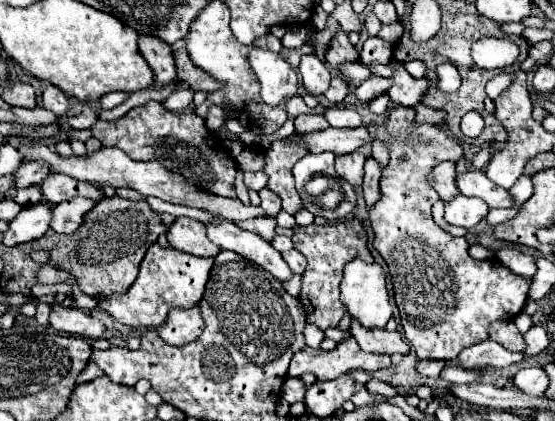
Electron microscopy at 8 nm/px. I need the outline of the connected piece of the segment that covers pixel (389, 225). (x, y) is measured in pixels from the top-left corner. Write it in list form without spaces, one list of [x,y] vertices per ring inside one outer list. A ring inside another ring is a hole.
[[[395,106],[389,110],[385,120],[385,132],[389,134],[391,160],[383,168],[381,176],[381,198],[369,208],[369,220],[375,232],[373,246],[383,256],[389,266],[395,302],[401,312],[401,326],[405,338],[415,348],[417,358],[421,360],[453,360],[458,357],[465,346],[487,340],[487,326],[493,320],[513,320],[525,306],[531,278],[517,276],[507,266],[497,264],[497,258],[473,260],[469,256],[469,244],[465,238],[455,238],[441,230],[431,216],[431,206],[437,202],[437,192],[427,184],[427,174],[445,160],[459,162],[463,148],[459,140],[447,134],[447,130],[437,128],[435,124],[421,124],[413,132],[409,126],[415,122],[415,108]],[[419,136],[419,144],[411,144],[409,138]]]

